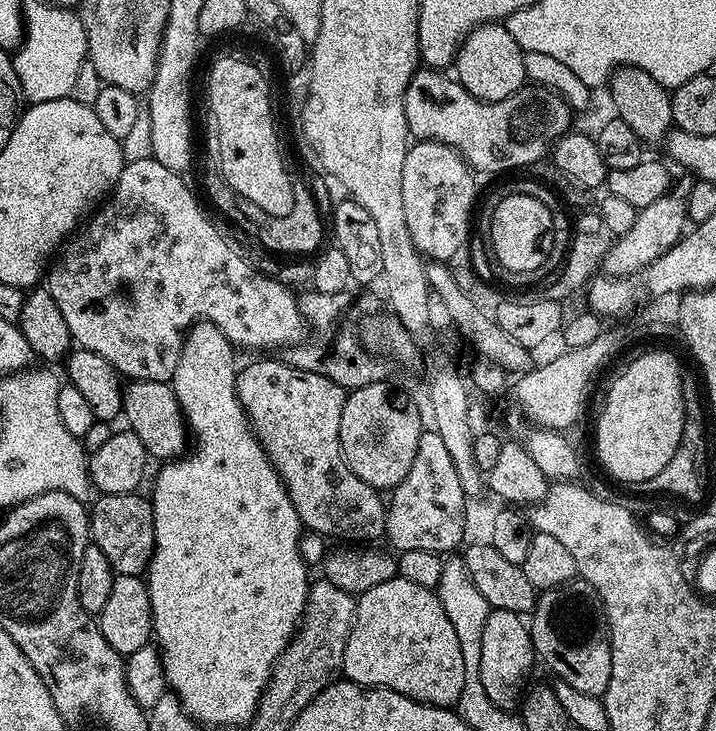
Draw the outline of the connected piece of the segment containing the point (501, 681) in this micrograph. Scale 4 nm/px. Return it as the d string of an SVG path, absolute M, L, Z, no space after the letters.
M491 609L486 618L486 627L482 630L482 659L478 661L478 674L490 702L507 712L516 712L529 683L528 675L532 672L532 663L537 663L537 660L536 647L532 645L532 634L525 617L510 610Z

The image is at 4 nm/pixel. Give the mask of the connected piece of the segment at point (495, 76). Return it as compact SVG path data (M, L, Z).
M500 22L483 24L473 30L464 39L456 52L454 61L455 79L474 98L490 102L498 102L502 98L510 98L518 89L525 87L524 51L510 38L510 30Z

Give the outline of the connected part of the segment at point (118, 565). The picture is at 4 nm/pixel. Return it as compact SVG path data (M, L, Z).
M136 492L101 495L90 508L90 540L106 554L112 571L122 576L143 577L152 561L154 542L154 514L152 501Z

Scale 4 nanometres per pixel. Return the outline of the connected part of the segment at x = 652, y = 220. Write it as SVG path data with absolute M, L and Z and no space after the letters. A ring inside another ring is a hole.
M677 183L658 202L650 202L650 206L639 209L634 218L634 226L626 230L626 234L615 237L603 260L603 271L610 276L632 278L643 273L662 254L666 254L685 235L688 220L688 189L687 183Z

